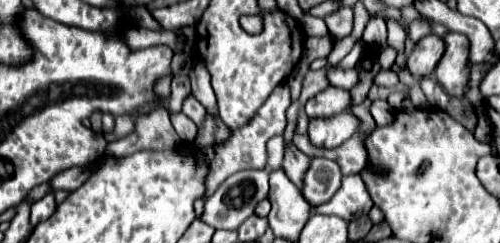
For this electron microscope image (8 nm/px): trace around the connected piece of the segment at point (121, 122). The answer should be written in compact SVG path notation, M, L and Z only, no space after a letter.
M121 115L117 121L115 121L115 127L111 133L105 133L107 141L115 141L115 139L121 139L125 135L129 135L129 131L133 131L133 115Z

